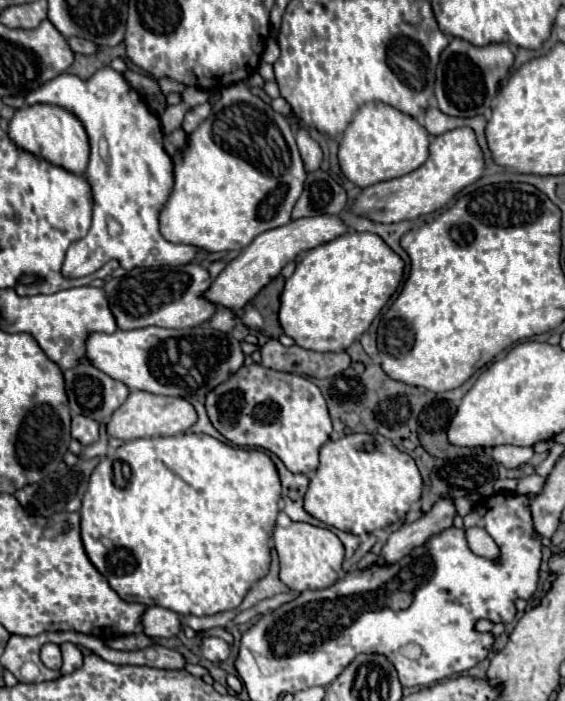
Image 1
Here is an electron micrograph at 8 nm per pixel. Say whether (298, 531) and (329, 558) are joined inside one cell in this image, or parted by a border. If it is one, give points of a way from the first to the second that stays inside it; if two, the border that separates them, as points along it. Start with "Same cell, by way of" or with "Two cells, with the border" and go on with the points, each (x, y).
Same cell, by way of (307, 550), (317, 553)

